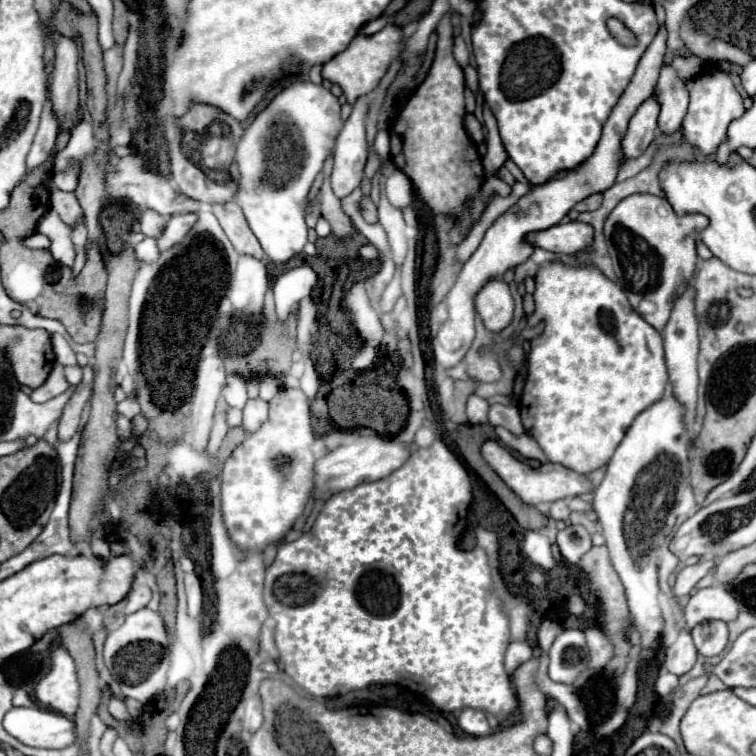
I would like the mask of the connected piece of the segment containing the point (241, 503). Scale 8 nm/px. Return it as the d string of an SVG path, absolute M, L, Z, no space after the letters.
M283 387L271 401L269 401L269 419L261 425L259 431L255 431L253 435L247 435L247 439L231 453L231 457L225 461L223 465L223 473L221 473L221 509L223 509L223 521L229 529L229 537L233 539L233 543L243 549L243 551L263 551L269 543L273 541L281 541L287 531L293 527L293 523L303 515L305 511L305 505L309 501L309 493L311 493L311 487L313 487L313 465L315 465L315 455L311 451L313 447L313 429L311 429L311 413L309 413L309 399L305 397L305 393L301 389L289 389L289 387Z

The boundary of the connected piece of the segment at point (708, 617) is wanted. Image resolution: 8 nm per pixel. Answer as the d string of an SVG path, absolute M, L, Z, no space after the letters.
M715 585L697 591L685 605L687 627L693 629L705 621L735 621L741 603L725 585Z

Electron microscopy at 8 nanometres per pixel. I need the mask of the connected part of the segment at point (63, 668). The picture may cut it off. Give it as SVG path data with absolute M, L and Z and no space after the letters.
M53 643L49 651L49 669L35 683L35 701L59 715L73 717L79 707L79 681L75 673L75 661L61 643Z

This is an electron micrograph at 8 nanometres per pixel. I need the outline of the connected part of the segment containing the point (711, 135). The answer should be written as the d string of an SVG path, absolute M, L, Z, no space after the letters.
M709 69L707 73L689 79L687 87L689 87L691 101L689 101L689 111L683 119L683 135L703 155L711 155L711 153L717 151L719 143L723 143L725 133L727 133L727 125L733 119L737 119L739 115L745 113L743 99L737 93L737 89L735 89L733 81L729 79L729 75L721 69Z

